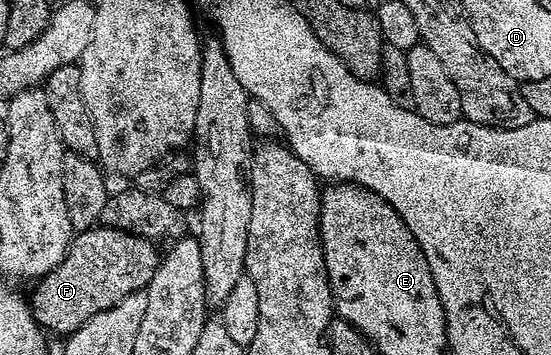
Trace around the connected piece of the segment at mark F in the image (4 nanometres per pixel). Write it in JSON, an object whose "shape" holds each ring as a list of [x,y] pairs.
{"shape":[[[97,226],[87,228],[84,232],[76,232],[62,262],[58,262],[58,266],[54,266],[54,270],[50,270],[45,276],[40,277],[38,283],[33,287],[37,288],[33,290],[32,296],[30,292],[34,318],[39,322],[41,328],[49,333],[57,332],[60,335],[57,337],[60,338],[77,332],[90,318],[94,318],[94,314],[122,302],[122,298],[126,298],[126,294],[145,291],[151,279],[154,278],[156,268],[162,259],[161,253],[156,253],[156,248],[157,245],[153,241],[117,228]]]}

